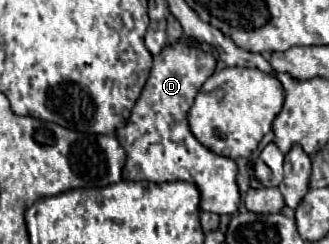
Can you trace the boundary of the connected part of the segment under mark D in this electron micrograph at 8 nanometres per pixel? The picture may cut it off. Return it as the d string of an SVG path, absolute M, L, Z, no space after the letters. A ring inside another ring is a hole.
M183 42L167 44L161 54L155 56L151 76L141 92L141 98L137 100L133 114L129 118L129 124L125 128L117 130L117 140L127 152L127 162L123 168L123 180L149 180L149 182L175 182L185 180L197 184L201 192L201 210L213 212L213 214L235 214L239 208L241 196L237 188L237 164L231 158L219 156L205 148L189 130L185 114L191 108L199 88L205 84L205 80L215 72L215 58L213 54L207 54L199 48L189 48Z

